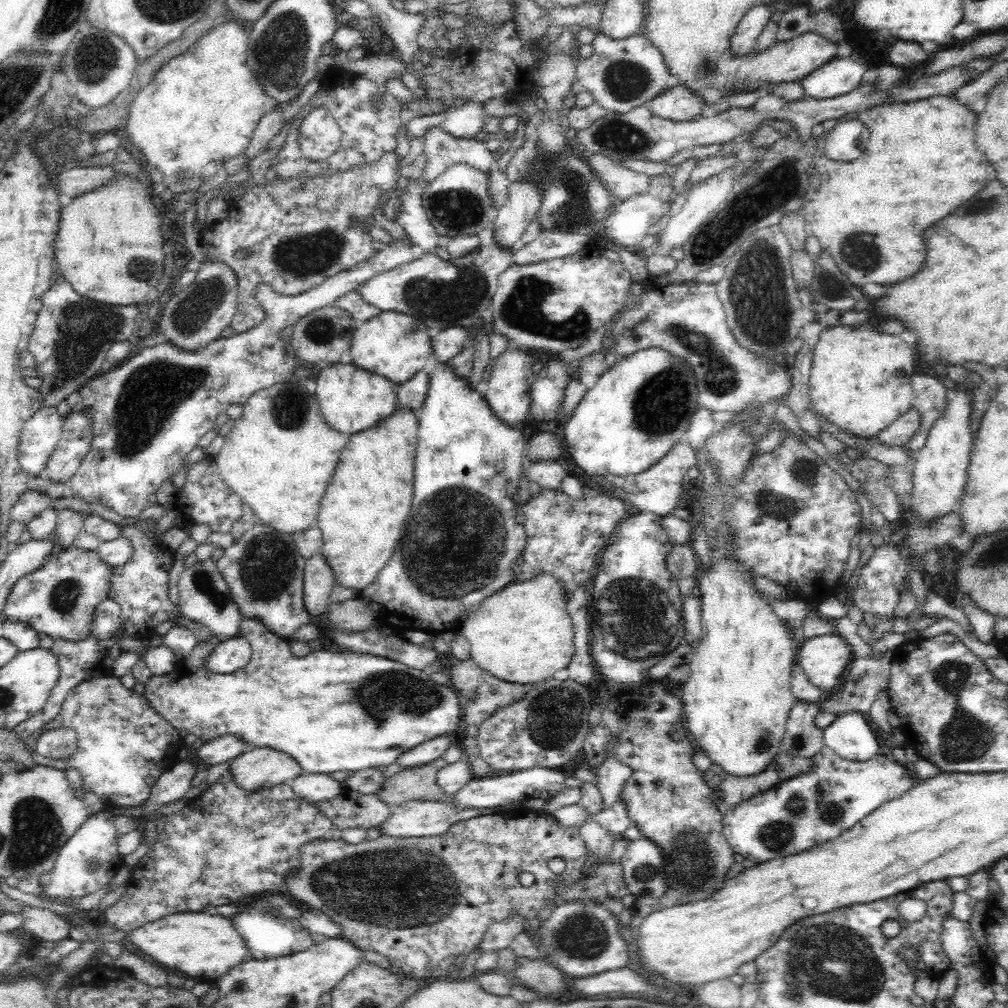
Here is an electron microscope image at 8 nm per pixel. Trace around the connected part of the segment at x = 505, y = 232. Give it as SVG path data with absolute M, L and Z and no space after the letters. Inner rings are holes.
M529 182L509 184L508 200L497 212L493 226L493 242L498 248L517 250L525 229L540 208L540 201L541 194Z

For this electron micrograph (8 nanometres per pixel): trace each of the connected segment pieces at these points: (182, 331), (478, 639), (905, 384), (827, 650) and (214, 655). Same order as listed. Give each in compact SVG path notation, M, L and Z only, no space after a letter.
M207 260L206 264L200 264L195 280L176 292L169 302L161 306L161 316L157 332L164 336L164 340L174 348L182 352L198 352L206 346L210 346L214 340L222 337L222 330L231 326L231 320L237 308L237 284L234 273L221 262Z
M541 575L537 578L534 578L530 581L525 582L515 582L511 583L508 587L501 589L498 593L495 593L493 596L490 596L488 600L482 601L480 604L480 608L477 608L476 612L474 612L468 620L464 622L462 629L459 631L459 636L463 636L471 646L471 658L473 661L484 671L488 672L494 678L498 678L500 680L504 680L506 682L515 683L515 684L532 684L536 685L538 682L542 682L544 680L550 680L555 672L558 670L564 670L568 664L570 664L570 660L572 660L572 656L574 656L574 628L572 628L572 620L570 620L570 616L566 611L565 607L566 600L566 589L564 589L564 585L560 583L560 581L554 579L554 577L550 575Z
M848 325L826 326L813 351L809 374L813 412L842 434L871 440L913 408L915 365L914 351L897 335Z
M830 634L806 639L798 659L810 682L829 693L842 682L842 673L852 656L850 645L840 635Z
M242 636L218 642L201 662L201 668L212 674L232 674L245 664L251 655L251 645Z

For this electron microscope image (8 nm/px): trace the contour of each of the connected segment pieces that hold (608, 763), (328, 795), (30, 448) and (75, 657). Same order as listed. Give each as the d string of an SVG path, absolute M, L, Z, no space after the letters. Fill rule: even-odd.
M612 733L607 738L603 761L594 770L599 780L599 789L604 799L604 808L608 808L620 798L623 783L632 776L632 767L621 763L616 757L620 746L620 733Z
M300 773L290 782L292 792L310 804L321 800L330 800L345 788L341 782L334 780L328 774Z
M56 408L37 410L24 424L17 448L19 468L37 477L59 443L64 420Z
M91 634L86 640L80 640L80 642L70 642L69 640L55 640L53 642L50 651L56 657L57 665L59 666L59 677L56 681L56 686L54 686L50 692L44 708L41 708L40 712L37 712L34 716L28 718L28 720L24 720L24 722L18 724L13 730L22 744L25 744L26 740L28 740L33 733L38 733L38 730L41 729L44 724L58 716L68 692L70 692L76 684L80 684L80 681L84 679L109 673L112 663L122 653L122 650L119 649L117 639L118 635L114 636L114 638L100 640Z

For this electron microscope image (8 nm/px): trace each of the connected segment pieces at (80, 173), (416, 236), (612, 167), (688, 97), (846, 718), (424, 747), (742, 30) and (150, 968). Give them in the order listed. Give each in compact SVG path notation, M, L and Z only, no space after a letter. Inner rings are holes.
M112 166L104 167L71 167L59 176L58 198L63 206L68 206L74 198L90 190L110 184L117 172Z
M421 178L410 180L408 191L402 194L397 204L401 205L396 208L400 215L397 224L405 230L413 245L420 246L427 254L433 254L436 248L446 247L447 239L440 236L421 207L421 192L427 183Z
M603 154L590 156L588 164L616 202L650 190L648 175L630 170L626 165L613 161Z
M682 85L668 87L664 92L660 92L652 100L649 110L653 115L676 121L692 120L709 115L711 111L704 100Z
M849 710L821 729L830 750L846 760L864 762L878 755L876 729L860 711Z
M444 733L434 737L434 740L428 740L428 742L423 742L411 748L406 754L402 754L400 758L397 758L396 762L400 764L402 769L425 765L442 758L444 752L457 742L457 735Z
M764 3L752 5L752 8L745 12L740 19L738 26L734 32L734 36L730 38L730 49L736 55L746 55L752 51L758 36L766 28L766 24L771 18L770 7Z
M123 950L123 955L114 961L116 969L127 969L133 977L152 988L168 986L168 973L161 970L160 966L148 963L135 955Z

